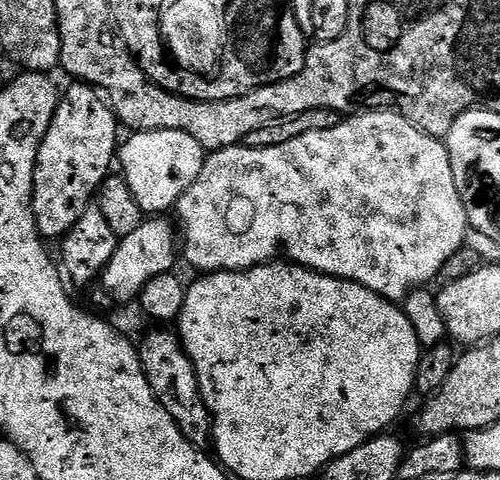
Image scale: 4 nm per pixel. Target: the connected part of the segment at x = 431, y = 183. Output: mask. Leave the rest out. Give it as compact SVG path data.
M361 111L341 120L338 127L306 131L278 147L250 149L247 144L241 143L229 149L209 152L202 171L198 171L198 179L194 179L190 188L180 196L174 213L180 216L178 233L182 238L183 260L185 257L197 269L197 274L253 269L255 265L267 265L269 261L283 259L294 265L305 265L316 273L353 281L393 303L403 303L415 289L431 286L431 281L439 278L446 259L450 259L454 251L465 248L470 232L466 207L462 203L462 195L458 195L458 183L454 183L454 167L450 167L447 144L439 137L426 135L395 111Z

